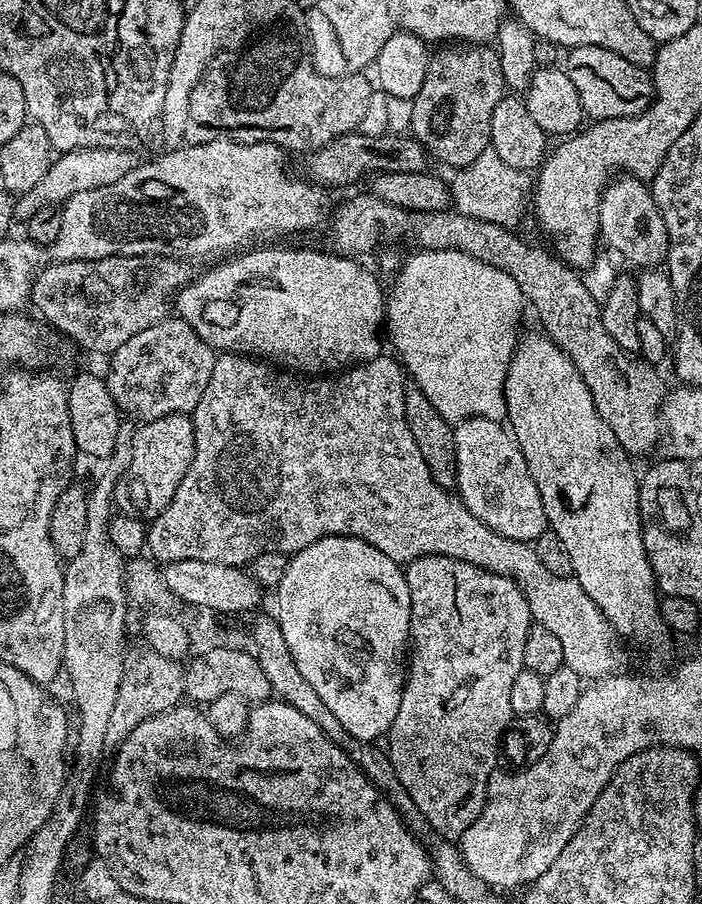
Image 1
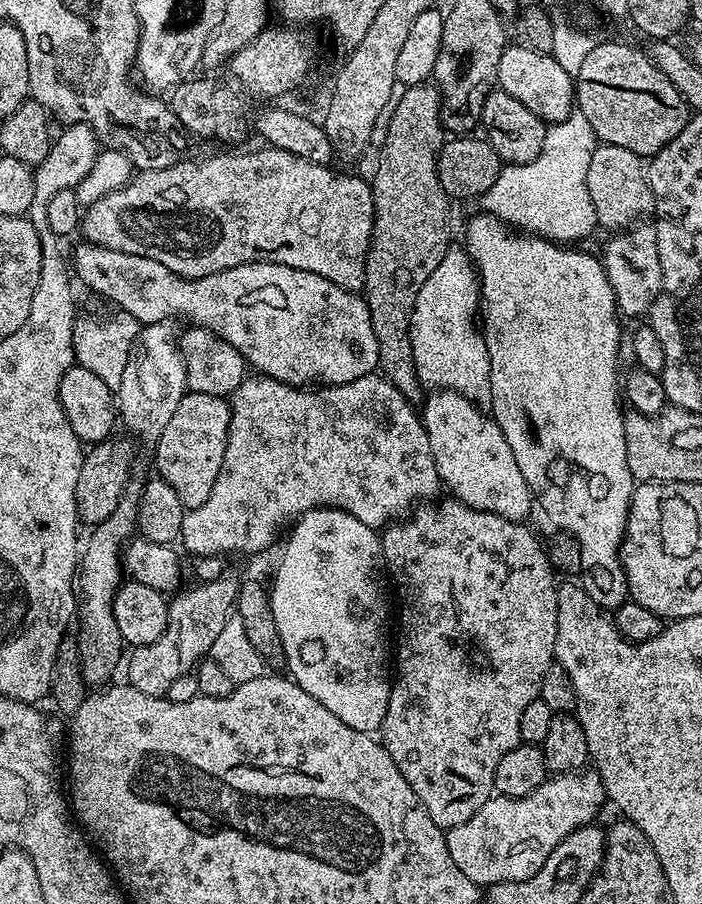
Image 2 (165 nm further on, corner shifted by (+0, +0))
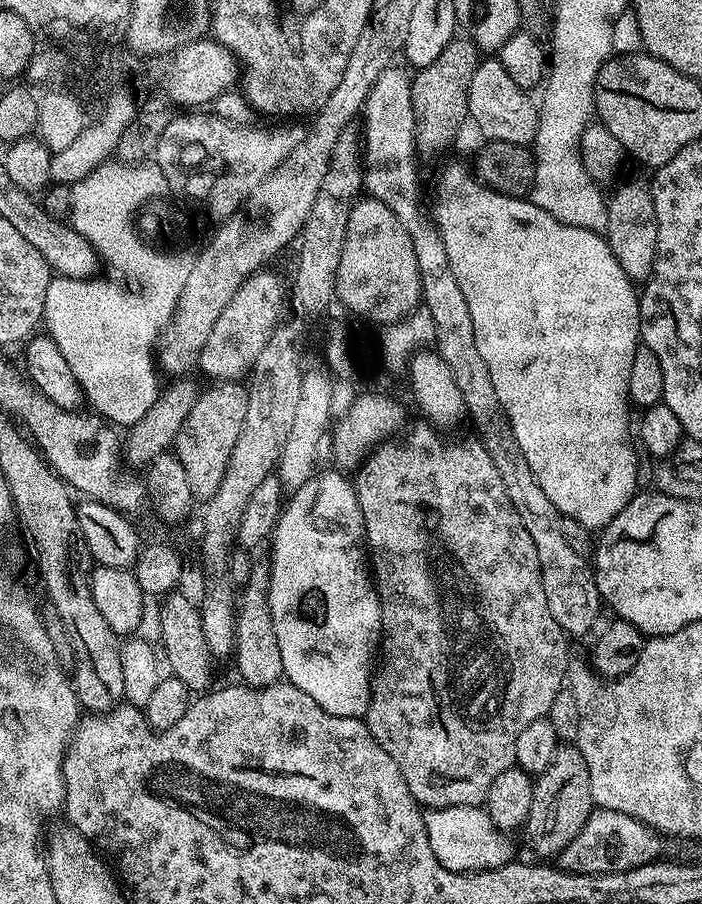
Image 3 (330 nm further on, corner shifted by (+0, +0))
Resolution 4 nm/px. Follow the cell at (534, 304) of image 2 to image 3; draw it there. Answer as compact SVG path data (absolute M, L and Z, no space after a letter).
M448 164L441 170L440 181L436 184L434 219L442 234L442 242L446 242L446 258L450 258L450 270L454 270L454 278L458 278L458 286L462 289L466 307L470 310L470 319L474 321L474 342L478 342L478 354L482 354L486 370L490 370L490 382L494 382L498 402L502 402L510 418L514 438L518 438L518 446L522 446L522 454L526 454L526 462L530 462L530 470L534 470L538 486L542 486L546 498L554 502L561 517L568 519L569 516L569 521L589 530L603 530L638 492L636 454L632 449L634 432L633 429L628 429L630 366L634 363L636 349L642 344L637 285L626 274L614 250L601 233L558 222L554 214L546 214L546 210L533 204L531 199L495 192L479 175L474 174L473 169L471 172L464 164Z

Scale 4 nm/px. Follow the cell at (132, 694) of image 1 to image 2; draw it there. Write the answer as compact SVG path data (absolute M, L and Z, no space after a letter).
M225 574L217 580L197 583L197 588L192 588L189 592L181 591L173 595L162 637L147 646L131 649L126 670L127 683L152 697L165 697L175 679L187 675L209 655L212 643L225 627L226 618L235 609L240 583L241 581L232 577L232 574Z

